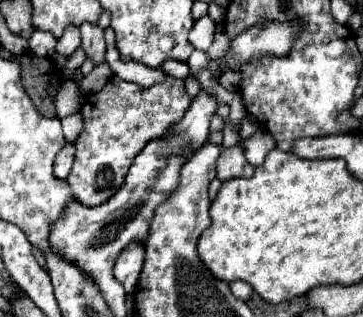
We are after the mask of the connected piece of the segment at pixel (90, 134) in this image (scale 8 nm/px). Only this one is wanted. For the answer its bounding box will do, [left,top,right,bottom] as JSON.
[67,77,189,207]

